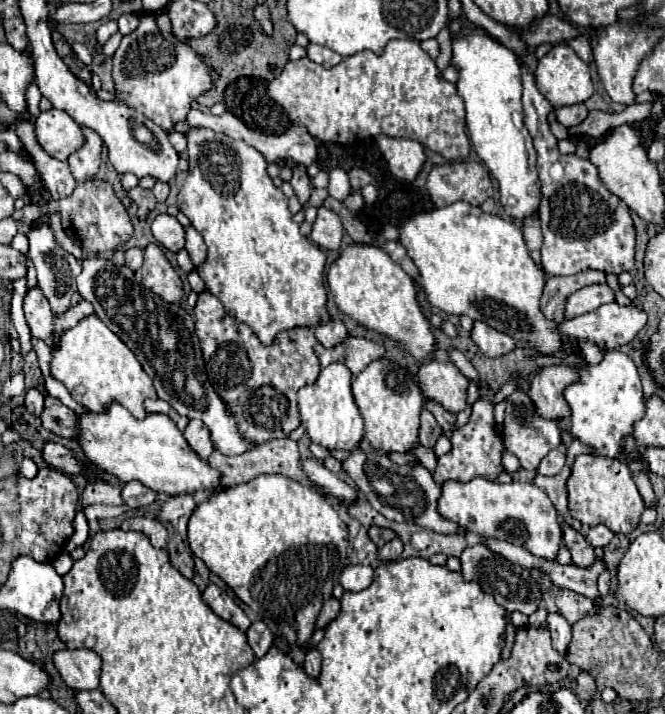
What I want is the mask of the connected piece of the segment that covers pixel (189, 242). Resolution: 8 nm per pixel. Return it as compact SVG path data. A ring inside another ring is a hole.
M192 226L186 228L186 250L190 254L190 260L194 262L194 268L198 268L198 266L202 266L202 262L206 262L208 248L206 248L202 236Z

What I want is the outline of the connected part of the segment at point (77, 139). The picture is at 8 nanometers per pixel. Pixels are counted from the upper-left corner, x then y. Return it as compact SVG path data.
M56 108L40 112L36 120L36 136L40 146L58 160L68 160L68 156L86 142L82 126L76 124L64 110Z

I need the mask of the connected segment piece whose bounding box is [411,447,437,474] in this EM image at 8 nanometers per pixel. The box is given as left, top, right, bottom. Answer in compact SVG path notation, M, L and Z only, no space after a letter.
M414 447L411 451L418 456L420 464L422 464L424 468L428 468L428 470L430 470L430 472L433 474L437 466L437 459L434 456L433 450L427 449L426 452L426 450L422 450L422 448L420 448L420 450L417 452L417 447Z

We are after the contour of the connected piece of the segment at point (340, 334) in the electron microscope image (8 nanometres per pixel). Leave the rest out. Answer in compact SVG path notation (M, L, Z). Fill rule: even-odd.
M330 318L330 322L326 324L318 324L312 328L316 340L324 346L324 348L334 348L336 344L340 344L342 340L348 338L348 330L344 326L342 320L334 320Z

